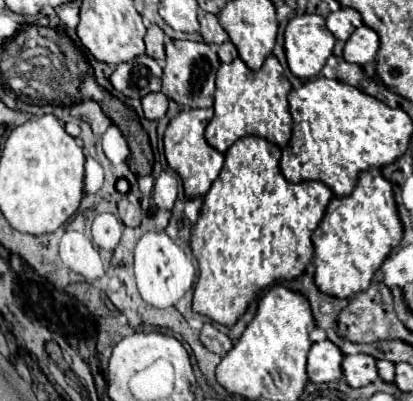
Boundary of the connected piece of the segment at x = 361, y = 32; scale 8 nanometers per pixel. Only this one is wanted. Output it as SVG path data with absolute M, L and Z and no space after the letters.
M362 25L360 29L356 29L350 39L346 41L346 47L344 47L344 59L348 63L356 63L356 65L364 65L368 61L372 61L378 53L378 45L380 45L380 39L378 39L378 33L372 31L370 27Z

